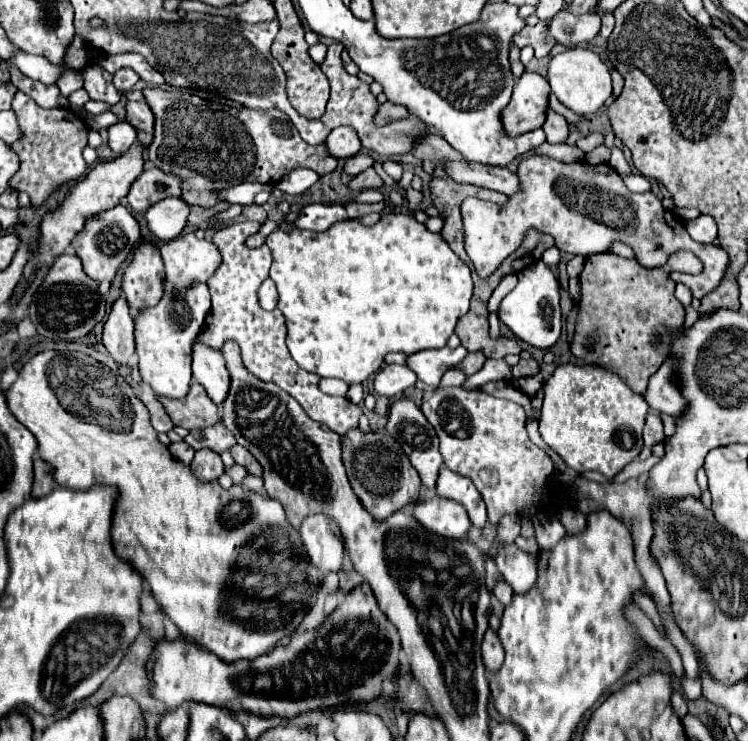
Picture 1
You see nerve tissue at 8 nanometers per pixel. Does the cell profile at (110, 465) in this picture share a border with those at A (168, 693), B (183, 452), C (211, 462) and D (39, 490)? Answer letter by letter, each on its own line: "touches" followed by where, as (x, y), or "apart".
A: touches (218, 656)
B: touches (176, 458)
C: touches (199, 478)
D: touches (50, 466)

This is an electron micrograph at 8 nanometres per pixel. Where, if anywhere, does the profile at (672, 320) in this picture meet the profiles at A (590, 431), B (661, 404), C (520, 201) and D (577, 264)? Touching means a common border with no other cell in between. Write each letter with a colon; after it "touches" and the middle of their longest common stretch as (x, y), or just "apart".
A: touches (614, 372)
B: touches (652, 375)
C: touches (675, 270)
D: touches (582, 268)

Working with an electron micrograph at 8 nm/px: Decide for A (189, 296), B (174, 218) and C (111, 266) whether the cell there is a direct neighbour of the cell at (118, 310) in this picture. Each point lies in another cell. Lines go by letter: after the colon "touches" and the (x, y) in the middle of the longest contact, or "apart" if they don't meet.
A: touches (134, 338)
B: apart
C: apart

